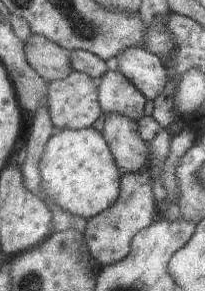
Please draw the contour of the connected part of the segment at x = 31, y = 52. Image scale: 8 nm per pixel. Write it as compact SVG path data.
M29 35L25 41L27 63L47 82L65 79L71 73L69 50L41 35Z

